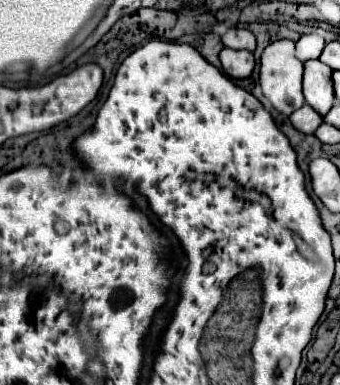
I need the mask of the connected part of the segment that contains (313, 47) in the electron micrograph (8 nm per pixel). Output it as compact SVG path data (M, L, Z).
M302 35L296 41L296 57L300 61L308 61L308 59L318 59L320 53L324 49L324 39L320 35Z

